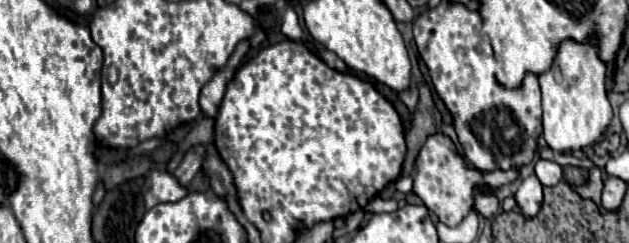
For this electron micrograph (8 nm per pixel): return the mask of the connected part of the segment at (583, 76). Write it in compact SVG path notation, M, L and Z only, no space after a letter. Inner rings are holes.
M574 40L562 42L554 66L540 76L544 112L542 136L552 152L564 154L568 150L582 150L600 142L600 138L612 122L612 106L606 98L604 78L606 66L598 58L596 46L580 44Z

